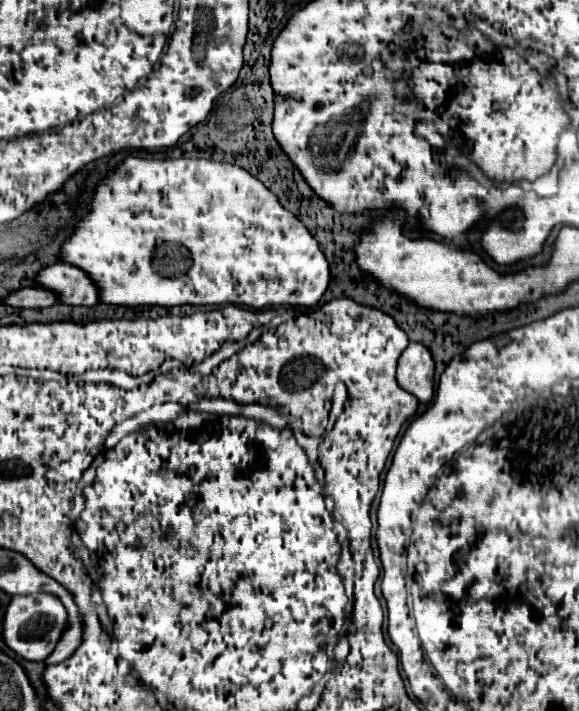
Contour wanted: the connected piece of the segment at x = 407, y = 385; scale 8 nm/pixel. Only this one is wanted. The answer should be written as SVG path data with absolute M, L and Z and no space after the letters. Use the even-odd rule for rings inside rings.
M408 344L398 360L396 380L400 388L412 392L422 404L428 404L434 396L434 364L428 350L420 344Z

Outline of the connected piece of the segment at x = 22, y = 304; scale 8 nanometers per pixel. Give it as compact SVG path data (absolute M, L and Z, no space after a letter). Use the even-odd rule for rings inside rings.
M40 286L22 288L4 300L4 304L14 308L46 308L52 306L54 302L58 302L58 294Z

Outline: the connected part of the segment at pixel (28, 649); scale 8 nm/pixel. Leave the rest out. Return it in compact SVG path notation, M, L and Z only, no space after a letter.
M36 592L26 596L14 596L8 604L4 618L4 642L22 658L32 662L46 660L68 628L68 612L58 596Z

